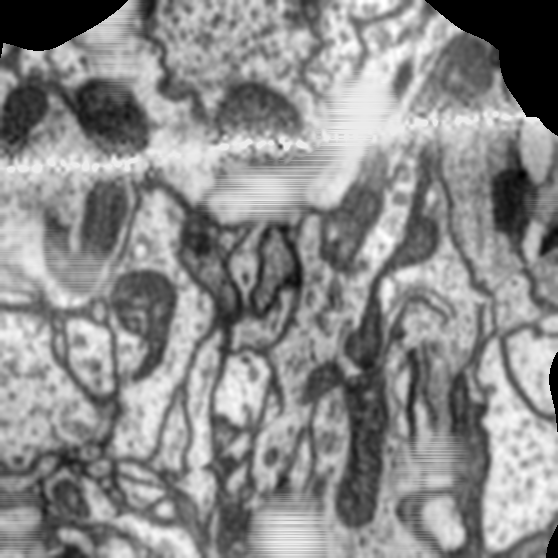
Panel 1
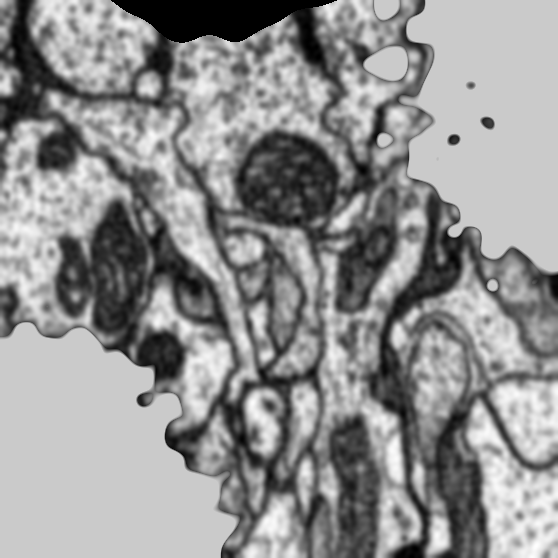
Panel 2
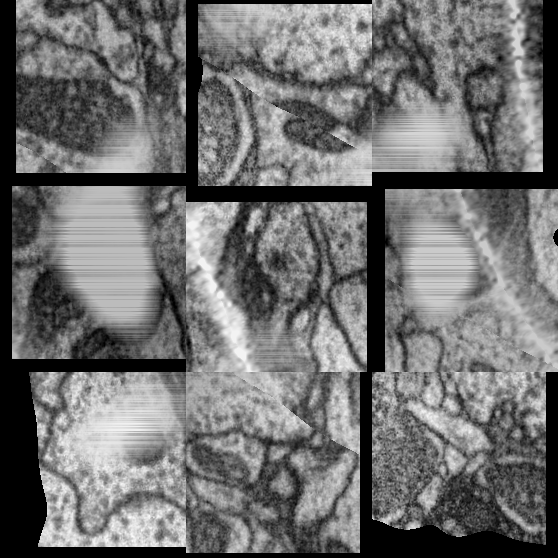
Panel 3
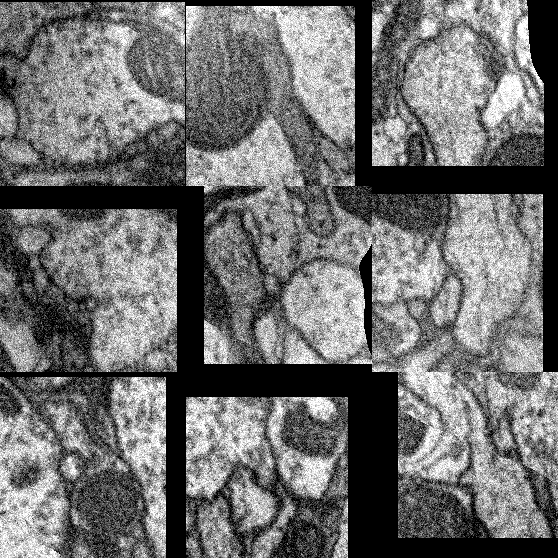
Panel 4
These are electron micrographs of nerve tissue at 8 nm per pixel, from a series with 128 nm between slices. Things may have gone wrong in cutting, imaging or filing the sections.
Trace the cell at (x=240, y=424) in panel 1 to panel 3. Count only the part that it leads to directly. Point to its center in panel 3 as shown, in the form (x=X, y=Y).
(x=339, y=12)

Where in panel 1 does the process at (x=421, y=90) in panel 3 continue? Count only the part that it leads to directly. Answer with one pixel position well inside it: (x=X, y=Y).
(x=158, y=312)

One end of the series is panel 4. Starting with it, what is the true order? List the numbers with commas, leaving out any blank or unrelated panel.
4, 3, 2, 1

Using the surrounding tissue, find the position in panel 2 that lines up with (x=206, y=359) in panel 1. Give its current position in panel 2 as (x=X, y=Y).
(x=231, y=410)

